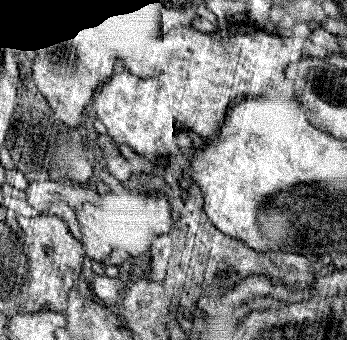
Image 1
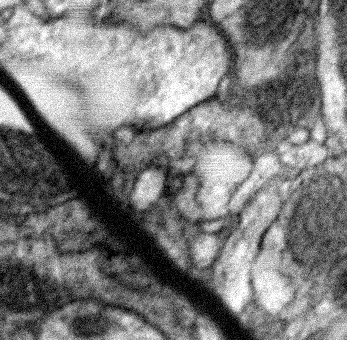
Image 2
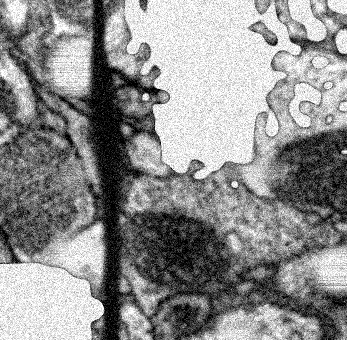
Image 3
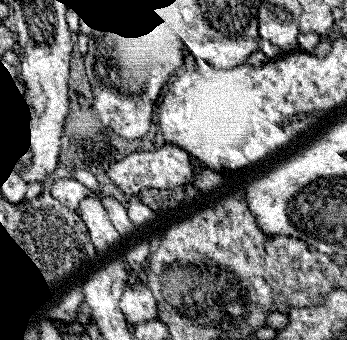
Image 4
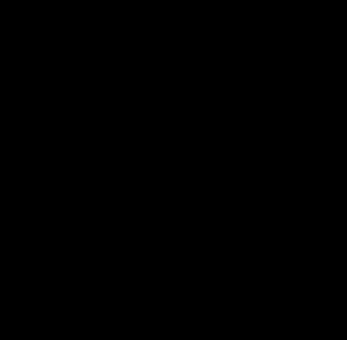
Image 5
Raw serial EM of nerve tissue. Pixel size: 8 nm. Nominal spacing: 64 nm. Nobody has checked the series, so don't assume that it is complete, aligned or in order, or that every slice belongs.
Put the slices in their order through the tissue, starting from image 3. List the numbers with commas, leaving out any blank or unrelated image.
3, 4, 2, 1

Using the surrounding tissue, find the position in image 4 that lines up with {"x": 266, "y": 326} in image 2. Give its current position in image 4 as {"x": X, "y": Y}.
{"x": 68, "y": 324}

